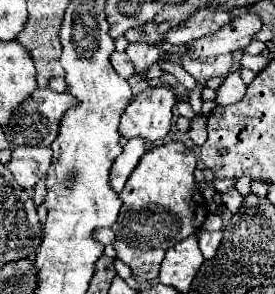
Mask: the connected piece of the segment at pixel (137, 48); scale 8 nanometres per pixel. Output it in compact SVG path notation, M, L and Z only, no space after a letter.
M132 42L126 48L126 54L134 62L138 76L142 76L148 66L152 66L154 62L158 62L158 58L162 54L176 54L176 52L178 52L178 46L172 46L168 42L156 42L156 44Z

